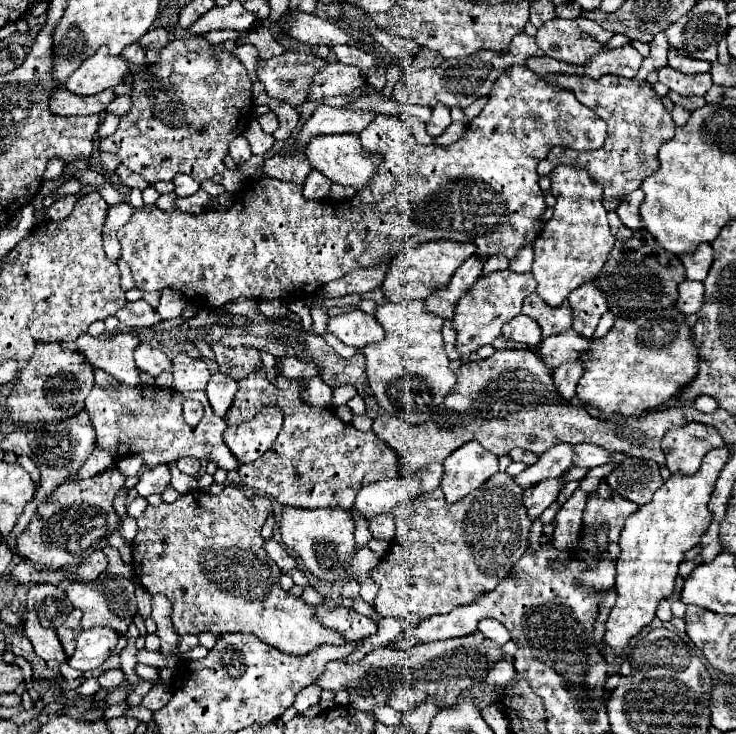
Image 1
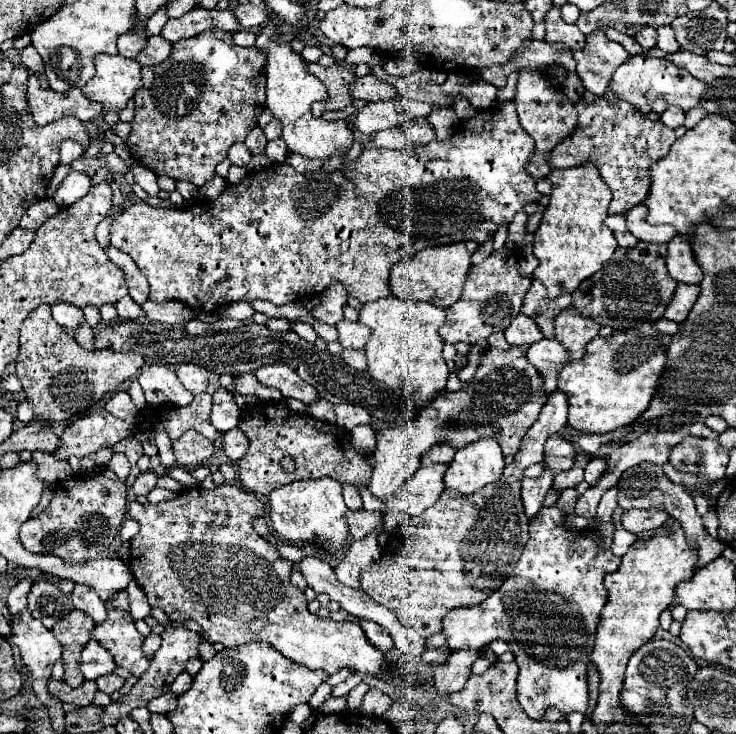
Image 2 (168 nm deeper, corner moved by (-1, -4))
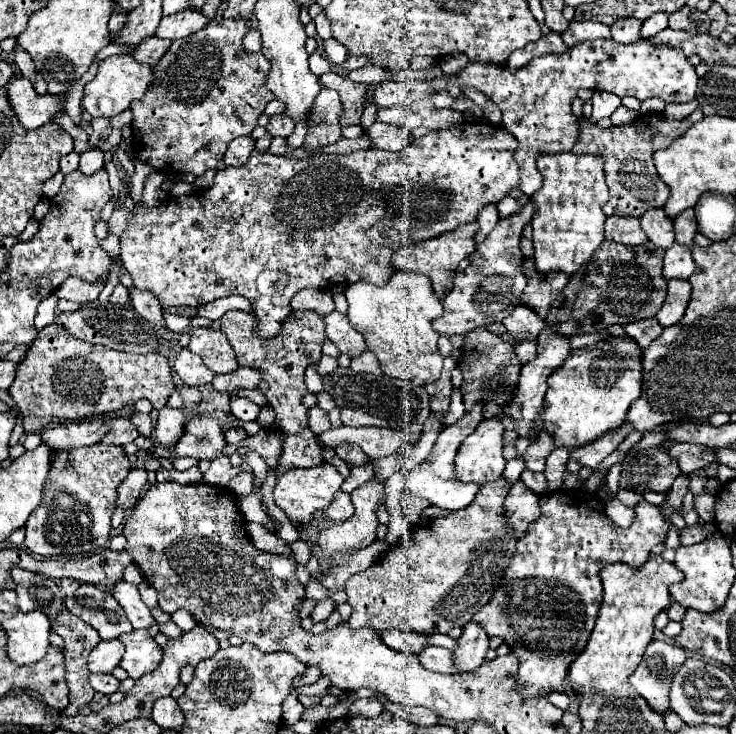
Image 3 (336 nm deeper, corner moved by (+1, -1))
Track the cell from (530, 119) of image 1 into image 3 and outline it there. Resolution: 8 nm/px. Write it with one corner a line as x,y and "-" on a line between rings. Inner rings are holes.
475,119
475,121
463,121
461,125
455,125
451,129
431,131
425,137
411,141
403,151
397,151
397,153
373,147
373,149
355,151
349,155
321,153
321,155
309,155
303,159
295,159
295,157
277,157
271,153
253,151
243,167
225,167
225,169
217,171
215,183
211,189
193,191
183,197
167,197
159,207
145,207
145,205
139,205
135,209
117,207
111,215
111,219
107,221
107,229
109,229
109,233
117,235
121,241
121,261
123,261
125,269
131,273
135,287
151,291
159,299
163,309
169,309
169,307
193,307
195,309
195,307
211,303
219,297
239,293
251,301
251,305
255,309
255,317
259,321
259,335
263,339
267,339
267,337
273,337
277,333
277,329
281,329
281,323
291,313
291,299
297,291
307,289
307,287
325,289
325,287
341,285
341,283
349,285
349,283
357,283
357,281
367,281
367,283
381,287
391,277
391,257
395,251
403,249
407,243
433,239
437,235
457,229
459,225
473,223
485,205
499,203
503,197
509,195
511,189
519,189
519,165
513,159
515,149
517,149
517,139
507,129
503,129
501,125
495,127
485,119

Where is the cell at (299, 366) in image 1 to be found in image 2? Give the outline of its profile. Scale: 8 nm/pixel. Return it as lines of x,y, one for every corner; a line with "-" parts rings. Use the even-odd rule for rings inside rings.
267,364
267,366
257,368
253,374
263,386
279,388
283,392
283,396
287,396
287,398
301,400
303,404
313,404
319,400
317,390
311,384
303,382
289,366

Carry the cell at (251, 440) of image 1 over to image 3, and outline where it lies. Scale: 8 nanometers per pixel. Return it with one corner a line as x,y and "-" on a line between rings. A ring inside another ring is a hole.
243,427
227,429
227,431
225,431
225,441
227,441
229,445
239,445
239,443
243,443
245,439
247,439
247,433
245,433

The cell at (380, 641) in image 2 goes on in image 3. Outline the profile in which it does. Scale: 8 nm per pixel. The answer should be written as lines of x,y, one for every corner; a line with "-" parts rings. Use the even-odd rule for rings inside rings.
379,631
381,639
385,641
387,647
403,651
403,653
419,653
421,647
427,647
427,637
419,635
419,633
403,633
403,631

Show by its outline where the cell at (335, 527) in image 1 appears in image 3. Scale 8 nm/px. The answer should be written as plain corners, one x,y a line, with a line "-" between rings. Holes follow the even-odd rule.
325,463
321,467
315,467
315,469
309,469
309,471
287,471
285,475
281,475
277,479
275,503
285,511
287,519
291,523
295,523
295,525
319,525
319,527
325,527
329,523
315,521
315,513
325,511
331,505
333,495
341,489
341,483
343,483
343,477
329,463

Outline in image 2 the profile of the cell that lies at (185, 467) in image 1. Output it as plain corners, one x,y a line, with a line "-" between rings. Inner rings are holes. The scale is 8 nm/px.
189,430
173,442
173,452
177,458
177,466
193,470
193,468
209,462
209,458
215,452
215,446
211,440
203,438
199,432

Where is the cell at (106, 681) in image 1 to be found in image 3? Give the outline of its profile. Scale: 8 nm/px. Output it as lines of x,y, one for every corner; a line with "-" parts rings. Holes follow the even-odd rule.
91,675
89,681
91,681
93,689
103,695
111,695
119,689
119,681
113,675

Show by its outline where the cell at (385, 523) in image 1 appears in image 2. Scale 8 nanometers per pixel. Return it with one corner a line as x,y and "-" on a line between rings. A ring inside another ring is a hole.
347,510
347,526
349,534
355,540
361,540
369,532
373,532
377,526
383,526
383,514
381,512
369,512
369,510

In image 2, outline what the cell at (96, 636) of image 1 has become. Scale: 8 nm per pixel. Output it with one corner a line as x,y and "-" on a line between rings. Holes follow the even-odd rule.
91,640
83,648
83,660
81,660
81,672
85,680
95,680
103,674
111,674
117,666
115,660
111,658
111,652
105,650
97,640

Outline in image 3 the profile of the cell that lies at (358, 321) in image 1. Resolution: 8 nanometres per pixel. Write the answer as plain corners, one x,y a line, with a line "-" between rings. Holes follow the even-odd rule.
339,311
325,315
325,335
337,345
341,353
349,357
359,357
367,349
363,335
357,329
353,329
347,315

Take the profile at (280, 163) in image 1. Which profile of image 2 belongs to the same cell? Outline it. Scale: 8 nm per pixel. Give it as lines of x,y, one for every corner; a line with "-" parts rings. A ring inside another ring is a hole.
291,154
291,156
287,158
287,164
291,164
297,172
305,173
319,170
319,168
322,167
323,162
321,160
309,160
309,158
303,158
301,154

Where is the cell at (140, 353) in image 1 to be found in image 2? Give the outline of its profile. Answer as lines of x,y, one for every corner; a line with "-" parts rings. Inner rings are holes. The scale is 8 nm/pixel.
145,366
137,380
145,392
159,390
167,394
175,406
187,406
193,400
191,392
183,388
177,374
167,366

